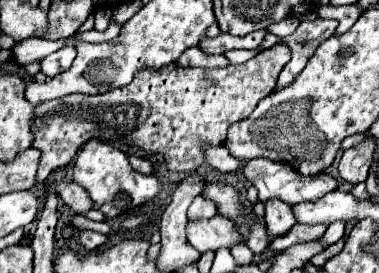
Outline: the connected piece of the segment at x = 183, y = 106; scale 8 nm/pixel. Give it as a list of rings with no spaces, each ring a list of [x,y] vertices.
[[[284,42],[274,44],[268,50],[258,52],[254,58],[250,58],[244,64],[232,66],[228,64],[226,68],[176,68],[174,64],[168,64],[166,68],[142,68],[138,76],[128,86],[114,88],[106,94],[98,96],[86,96],[86,94],[74,94],[66,96],[62,100],[50,100],[46,104],[38,104],[34,110],[34,148],[42,152],[40,168],[38,168],[38,182],[44,182],[48,174],[56,168],[66,166],[80,146],[90,140],[90,138],[100,138],[112,144],[126,144],[130,148],[140,148],[146,154],[162,154],[166,168],[170,172],[194,172],[196,168],[206,164],[206,154],[204,146],[220,146],[226,140],[226,132],[234,122],[246,120],[250,112],[254,112],[256,104],[268,96],[274,90],[276,78],[280,70],[288,64],[290,60],[290,48]]]

